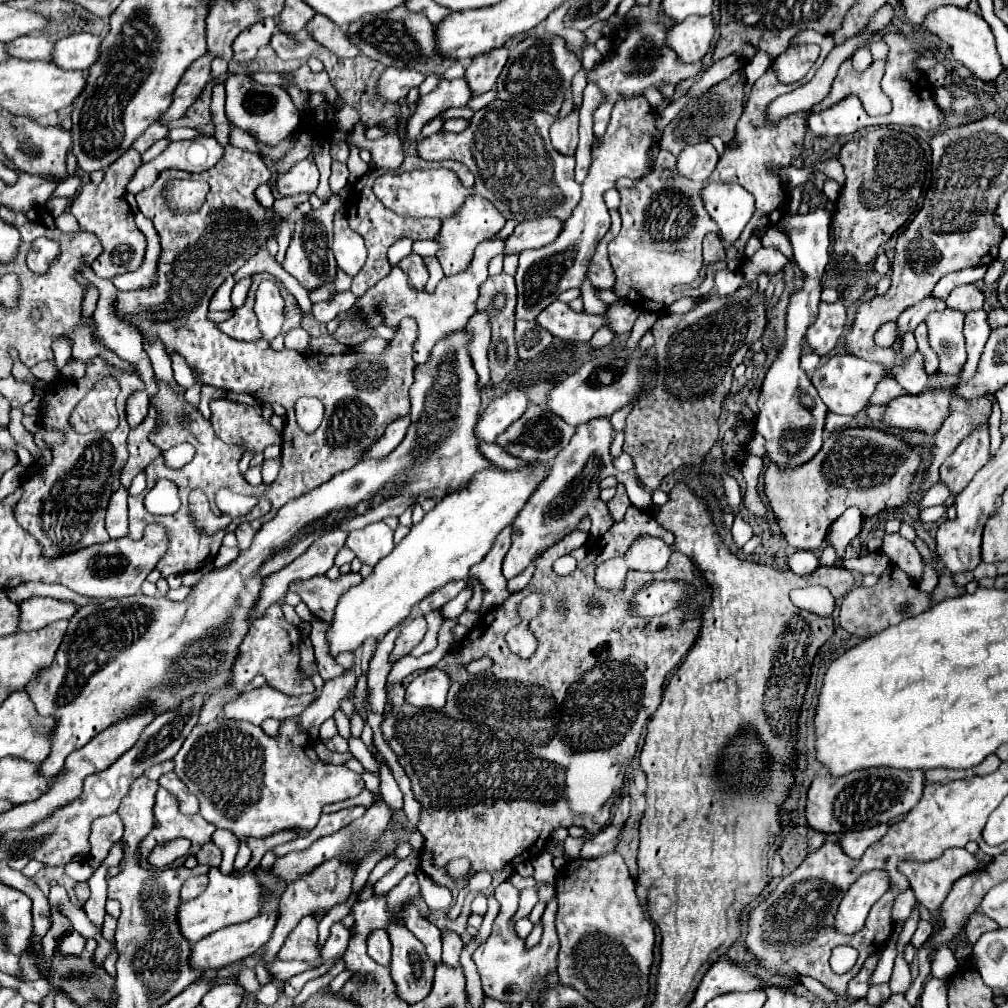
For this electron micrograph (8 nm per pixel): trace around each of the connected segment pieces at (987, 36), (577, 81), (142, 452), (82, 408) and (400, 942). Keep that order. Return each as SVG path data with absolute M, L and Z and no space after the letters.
M941 6L933 12L929 12L921 26L925 30L929 30L931 34L939 36L951 48L953 58L957 62L961 62L963 66L967 66L977 78L981 78L985 82L991 82L1001 74L1003 66L1001 66L999 52L995 50L995 38L991 34L989 24L981 16L971 14L971 12L967 12L963 8L957 8L957 6Z
M581 68L573 78L573 104L575 106L581 106L581 96L583 96L585 86L587 86L587 76L585 76L585 68Z
M149 406L149 414L143 420L143 424L129 432L129 440L127 440L129 460L125 464L125 470L121 472L121 484L125 488L129 488L131 480L162 453L153 442L149 442L149 432L153 430L153 426L155 426L155 408Z
M113 376L101 378L91 392L75 406L69 424L77 434L113 432L119 424L115 400L119 396L119 382Z
M389 926L387 932L393 944L391 978L395 994L403 1002L415 1004L431 992L435 962L427 956L425 944L409 934L405 926Z

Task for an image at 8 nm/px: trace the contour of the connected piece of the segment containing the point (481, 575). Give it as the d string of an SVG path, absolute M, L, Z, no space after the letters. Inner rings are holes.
M507 526L497 534L489 554L471 570L471 576L479 578L481 584L485 586L485 598L479 612L491 610L493 606L501 606L509 598L507 580L501 574L501 562L509 552L509 546L511 546L511 526Z

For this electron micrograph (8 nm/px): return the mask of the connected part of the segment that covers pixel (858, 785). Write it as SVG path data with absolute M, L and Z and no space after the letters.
M873 768L873 770L857 770L853 774L845 774L841 778L833 778L825 774L811 782L807 792L805 818L809 828L825 834L845 834L859 832L863 828L871 828L877 822L891 822L893 818L907 814L921 798L925 788L925 774L917 770L889 770L889 768Z

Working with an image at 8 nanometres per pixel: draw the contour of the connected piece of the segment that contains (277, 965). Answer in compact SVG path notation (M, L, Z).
M279 958L273 960L271 968L275 972L275 978L277 980L289 980L291 976L299 974L299 972L305 972L305 970L313 970L315 966L309 964L309 962L297 962L297 960L291 960L291 962L281 962Z

